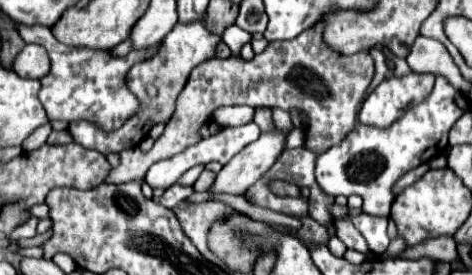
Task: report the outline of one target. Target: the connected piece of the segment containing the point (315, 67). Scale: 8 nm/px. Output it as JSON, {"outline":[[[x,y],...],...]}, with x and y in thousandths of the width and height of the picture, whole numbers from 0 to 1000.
{"outline":[[[684,76],[625,142],[572,153],[557,193],[536,207],[536,222],[515,222],[498,200],[485,215],[451,207],[409,251],[375,360],[371,418],[350,455],[350,476],[328,513],[324,542],[316,556],[294,556],[290,535],[261,549],[256,600],[235,615],[222,658],[303,658],[324,593],[383,556],[396,527],[413,527],[413,513],[426,505],[422,469],[434,433],[472,382],[528,382],[540,396],[591,389],[600,404],[642,396],[642,411],[650,411],[650,469],[642,469],[646,535],[667,542],[667,556],[689,556],[693,535],[718,527],[756,455],[756,382],[769,367],[790,273],[794,236],[782,185],[769,178],[769,193],[727,207],[722,193],[710,193],[710,178],[684,164]]]}

